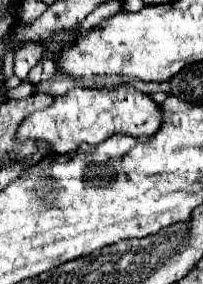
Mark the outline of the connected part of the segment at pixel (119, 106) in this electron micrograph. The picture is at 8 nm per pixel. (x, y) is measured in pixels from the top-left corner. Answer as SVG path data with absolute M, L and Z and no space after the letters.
M121 85L115 89L85 89L75 87L69 93L55 97L53 105L35 111L19 127L19 139L39 139L51 145L57 155L75 151L79 145L97 145L115 133L131 137L151 137L163 125L163 107L151 99L149 93L135 89L133 85Z

